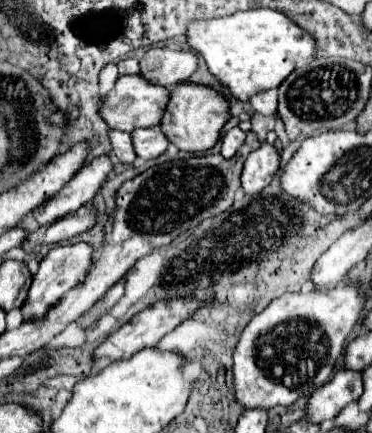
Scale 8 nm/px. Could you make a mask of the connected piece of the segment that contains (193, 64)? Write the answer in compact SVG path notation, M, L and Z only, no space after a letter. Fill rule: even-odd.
M149 48L141 62L141 76L159 86L171 86L185 82L197 70L197 56L193 52L169 50L169 48Z

